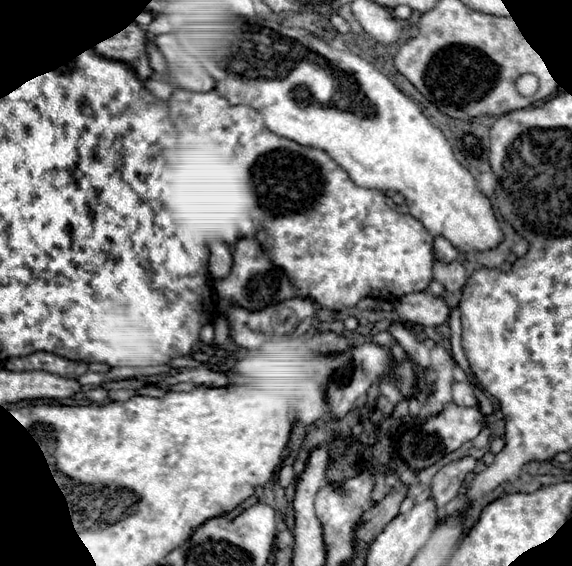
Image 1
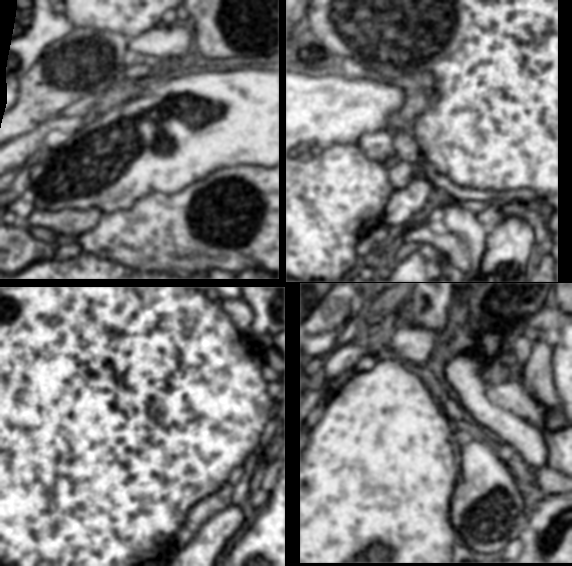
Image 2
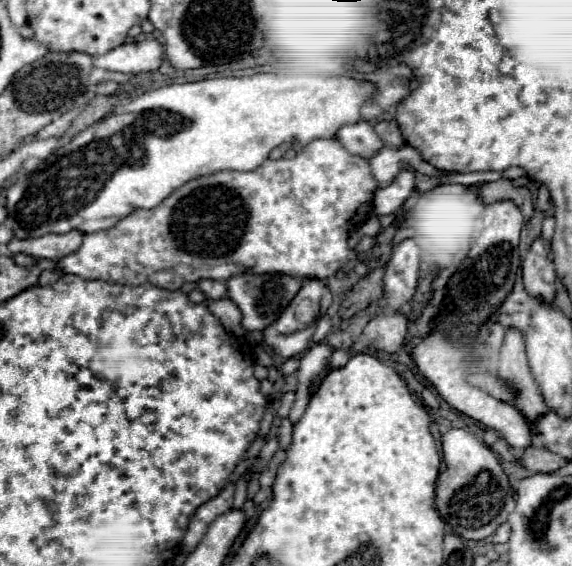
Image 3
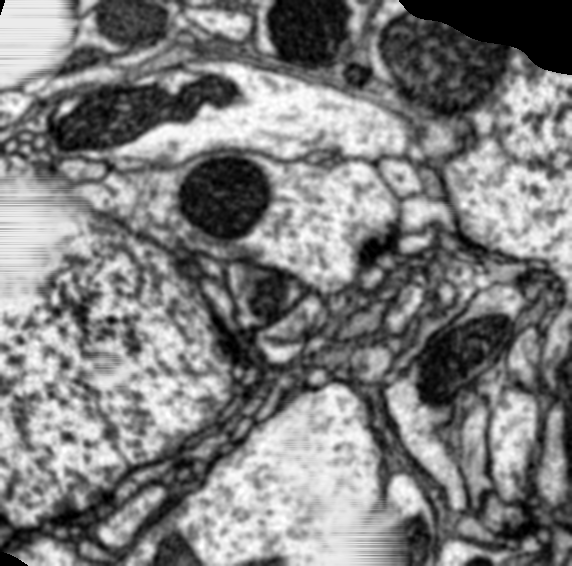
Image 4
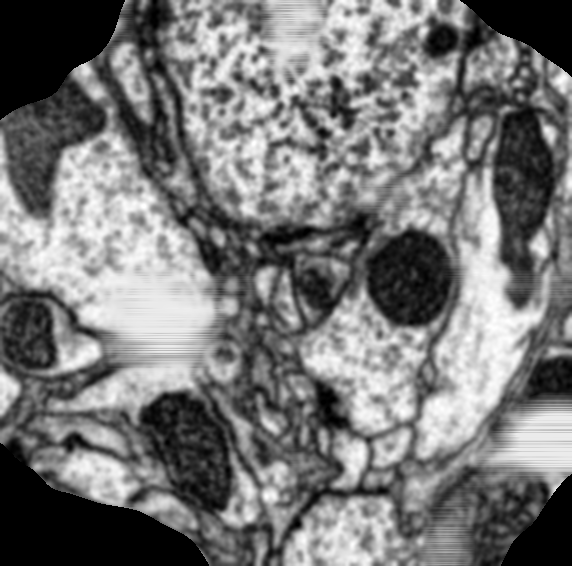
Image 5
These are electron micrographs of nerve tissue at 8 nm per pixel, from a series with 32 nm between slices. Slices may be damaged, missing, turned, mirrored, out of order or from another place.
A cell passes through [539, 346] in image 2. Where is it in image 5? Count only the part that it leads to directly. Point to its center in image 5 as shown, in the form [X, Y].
[56, 429]

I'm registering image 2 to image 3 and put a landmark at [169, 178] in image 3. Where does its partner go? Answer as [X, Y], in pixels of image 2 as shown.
[190, 165]

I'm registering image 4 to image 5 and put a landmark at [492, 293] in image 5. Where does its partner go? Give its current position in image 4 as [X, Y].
[223, 115]

